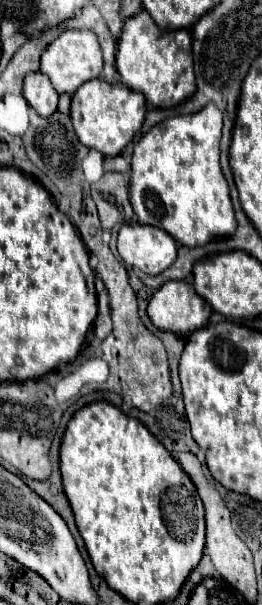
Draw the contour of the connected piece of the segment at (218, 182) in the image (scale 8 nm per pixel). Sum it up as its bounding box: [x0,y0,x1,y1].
[129,104,237,248]

